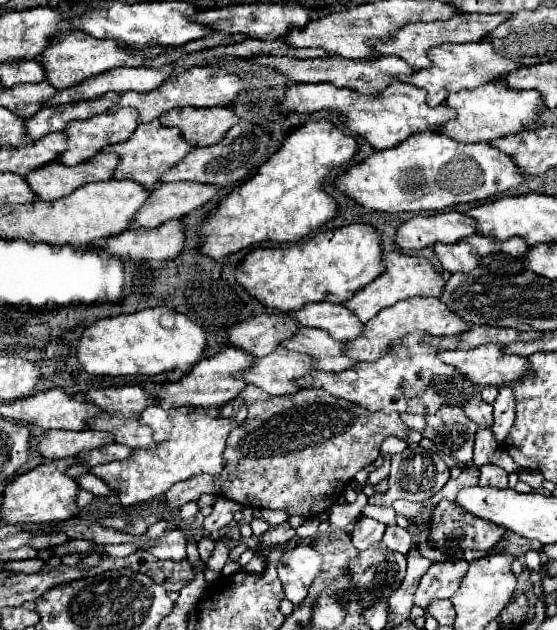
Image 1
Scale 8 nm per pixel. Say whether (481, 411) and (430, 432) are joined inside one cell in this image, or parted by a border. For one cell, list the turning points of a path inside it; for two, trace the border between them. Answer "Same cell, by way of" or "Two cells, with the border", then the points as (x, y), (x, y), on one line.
Two cells, with the border (462, 406), (464, 412), (466, 413), (466, 416), (468, 416), (470, 420), (473, 420), (479, 427)

